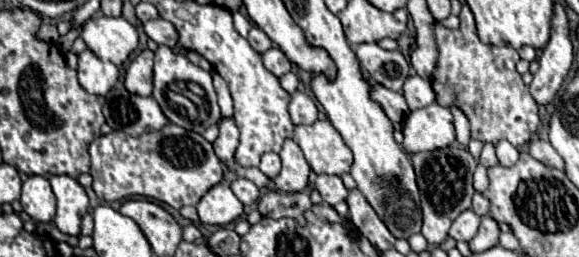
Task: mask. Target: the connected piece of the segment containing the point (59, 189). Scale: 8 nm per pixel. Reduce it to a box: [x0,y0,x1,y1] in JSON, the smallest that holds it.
[51,176,89,236]

